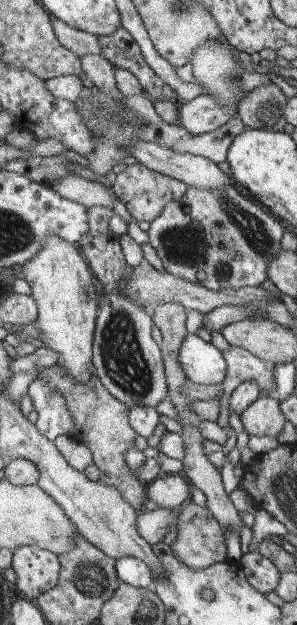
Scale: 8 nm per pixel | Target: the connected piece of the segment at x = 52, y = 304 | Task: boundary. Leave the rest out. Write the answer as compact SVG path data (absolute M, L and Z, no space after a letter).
M58 235L47 237L47 244L39 253L36 253L27 264L20 267L22 278L28 282L32 289L32 297L38 307L36 327L40 331L40 339L46 345L46 348L56 351L57 365L64 367L70 377L76 381L86 383L94 373L90 373L88 365L92 362L92 335L94 332L94 321L96 321L96 289L92 281L92 273L88 265L82 261L80 251L72 245L71 242L64 241Z

